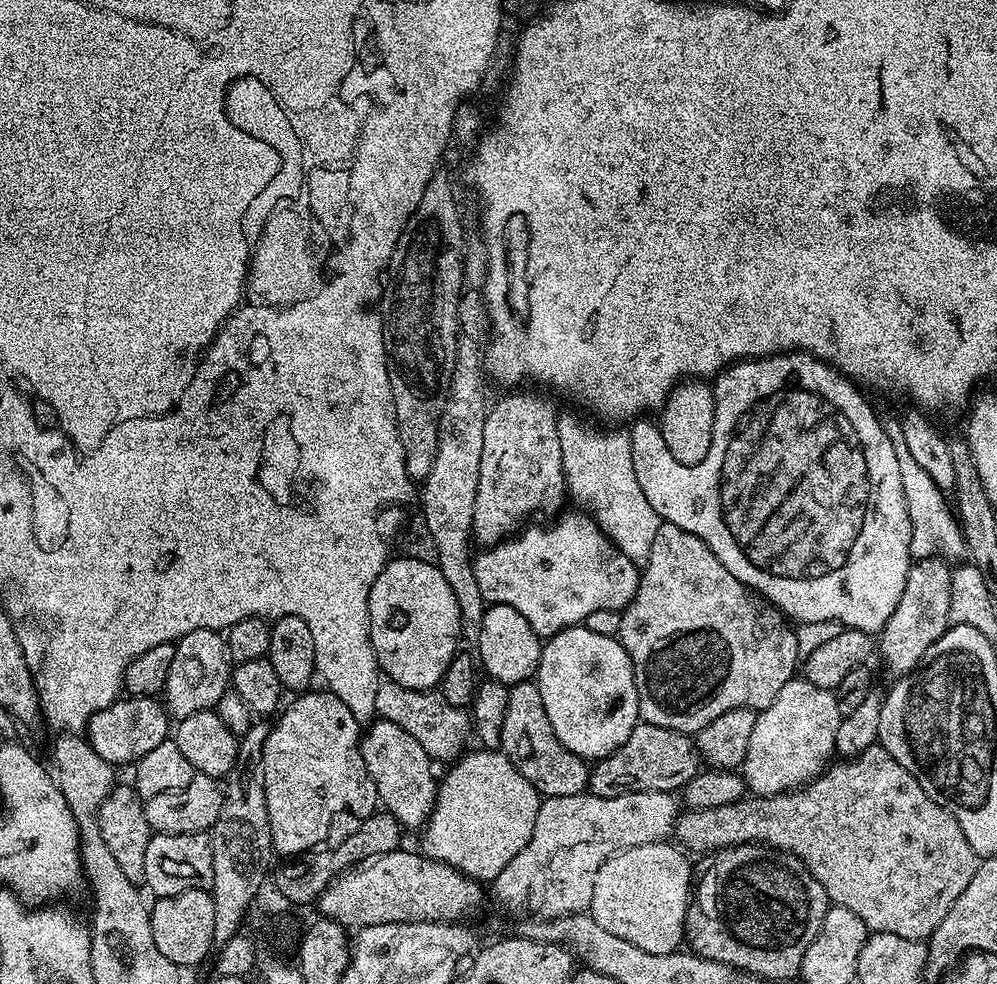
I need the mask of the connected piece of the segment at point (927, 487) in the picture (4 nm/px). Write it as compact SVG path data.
M898 428L893 429L889 436L891 446L894 447L895 458L898 463L898 472L902 479L903 497L906 498L907 514L910 515L911 524L911 554L913 559L926 559L941 556L943 559L961 559L965 555L963 527L949 504L946 502L945 491L940 489L930 474L918 465L910 450L907 449L906 440Z

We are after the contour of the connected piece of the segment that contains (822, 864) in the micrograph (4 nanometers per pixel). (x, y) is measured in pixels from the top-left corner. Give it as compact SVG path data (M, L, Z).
M877 746L862 754L845 759L843 762L836 763L825 768L808 784L803 784L800 788L793 788L791 792L779 792L776 796L753 795L751 798L734 802L730 806L681 811L676 818L675 843L689 853L713 854L719 852L721 848L733 848L739 844L767 844L770 848L789 852L806 865L810 874L814 874L814 878L818 878L818 882L822 882L822 890L826 890L829 901L846 910L854 910L854 914L858 914L858 918L862 918L869 933L889 932L898 934L898 938L927 941L931 937L932 931L942 922L942 918L946 918L946 914L950 914L950 906L954 906L954 902L958 902L958 894L962 894L962 890L966 890L966 886L970 886L970 878L974 878L976 873L978 858L974 854L974 850L970 850L970 842L966 842L966 834L962 834L962 826L958 826L956 819L942 806L938 806L938 802L934 802L934 798L930 798L930 794L926 794L926 790L922 790L922 786L918 786L918 778L914 778L914 774L910 774L910 770L906 770L906 766L898 763L884 748Z

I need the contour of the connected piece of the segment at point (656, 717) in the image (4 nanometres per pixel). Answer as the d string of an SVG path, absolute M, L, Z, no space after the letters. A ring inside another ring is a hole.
M667 522L661 523L658 534L654 534L654 546L650 546L650 558L647 564L643 565L640 573L638 590L628 607L620 612L620 617L622 626L618 639L632 663L632 673L636 679L638 702L640 703L640 720L643 723L662 726L670 730L695 734L706 726L710 726L710 722L714 722L714 718L726 714L726 710L769 708L774 702L774 698L778 698L778 690L782 690L782 686L786 686L786 682L790 682L797 675L798 665L802 660L800 640L796 637L795 630L791 628L793 625L789 623L784 613L772 605L769 600L765 600L759 592L754 592L742 582L738 582L738 578L734 578L734 574L730 574L730 570L726 570L726 566L722 566L722 562L718 562L714 550L710 550L710 546L706 546L706 542L702 542L702 538L682 530L682 526L674 526Z

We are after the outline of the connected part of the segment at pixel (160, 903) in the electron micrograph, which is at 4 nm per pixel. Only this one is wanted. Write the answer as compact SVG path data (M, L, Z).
M186 890L177 896L161 896L150 908L150 930L154 934L154 946L158 954L170 958L170 962L181 966L187 964L200 964L208 956L208 951L213 951L214 945L214 902L211 891Z

